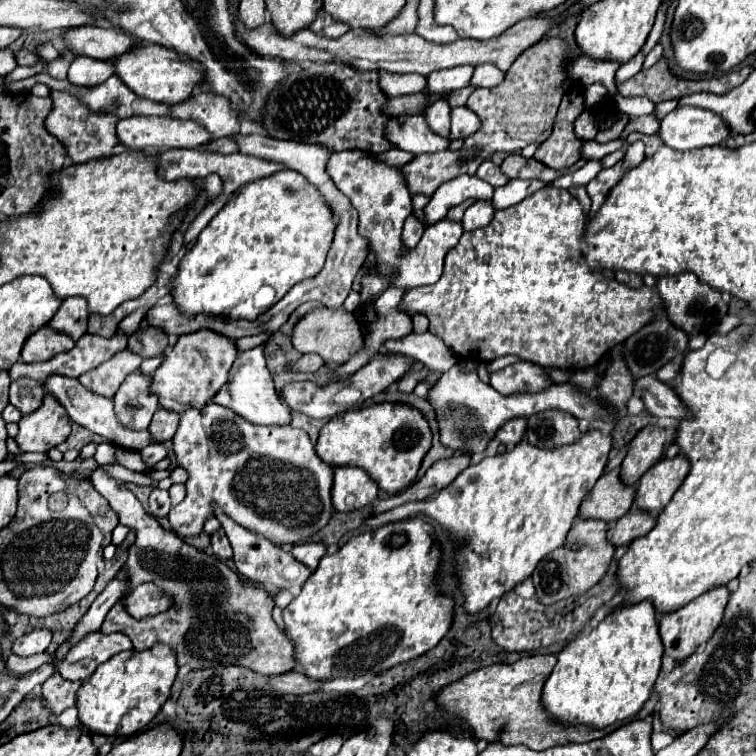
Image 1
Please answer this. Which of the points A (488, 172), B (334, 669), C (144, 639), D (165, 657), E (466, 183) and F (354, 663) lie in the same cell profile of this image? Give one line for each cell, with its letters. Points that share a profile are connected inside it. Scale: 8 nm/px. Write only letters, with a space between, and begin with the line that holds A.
A
B F
C
D
E

